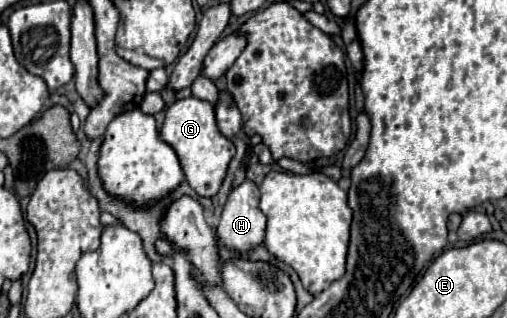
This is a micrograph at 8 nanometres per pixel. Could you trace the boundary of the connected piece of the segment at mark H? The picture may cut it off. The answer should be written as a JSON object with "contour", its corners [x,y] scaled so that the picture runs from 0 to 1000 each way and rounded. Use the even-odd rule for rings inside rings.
{"contour":[[[479,569],[452,607],[428,714],[428,752],[475,802],[519,764],[523,676],[511,657],[511,588],[499,569]]]}

